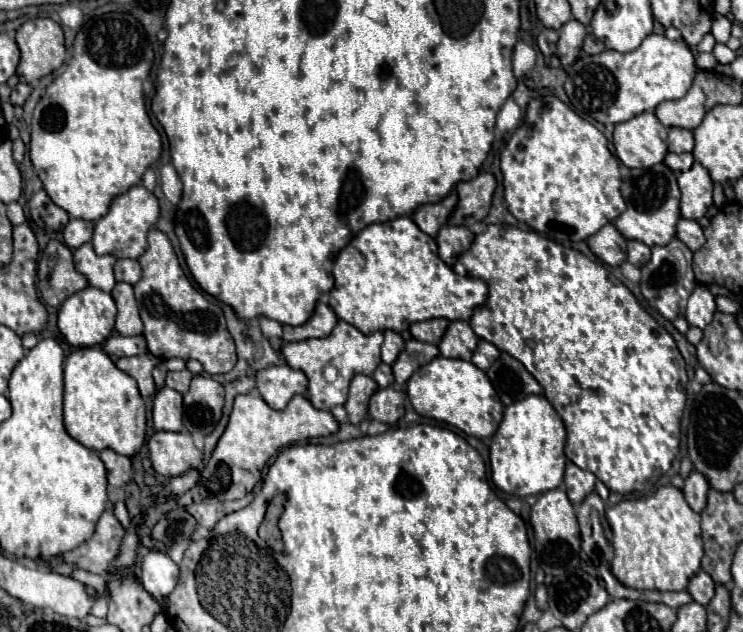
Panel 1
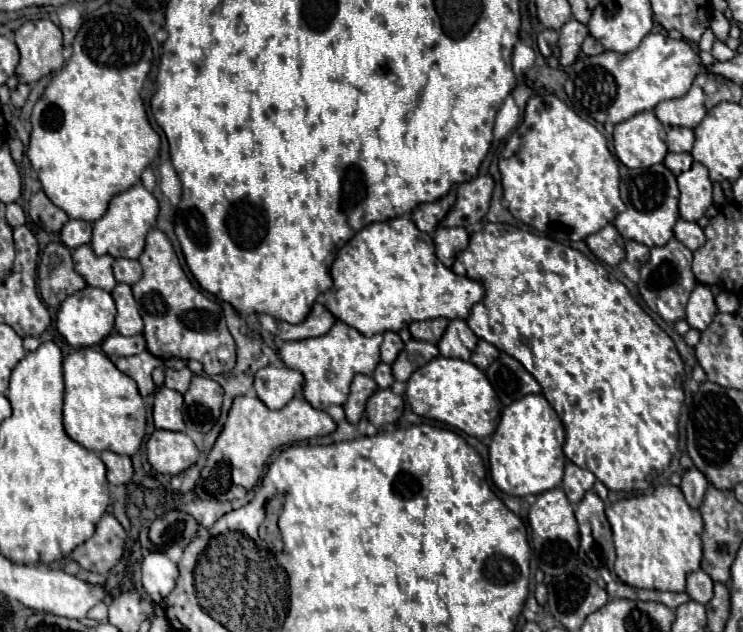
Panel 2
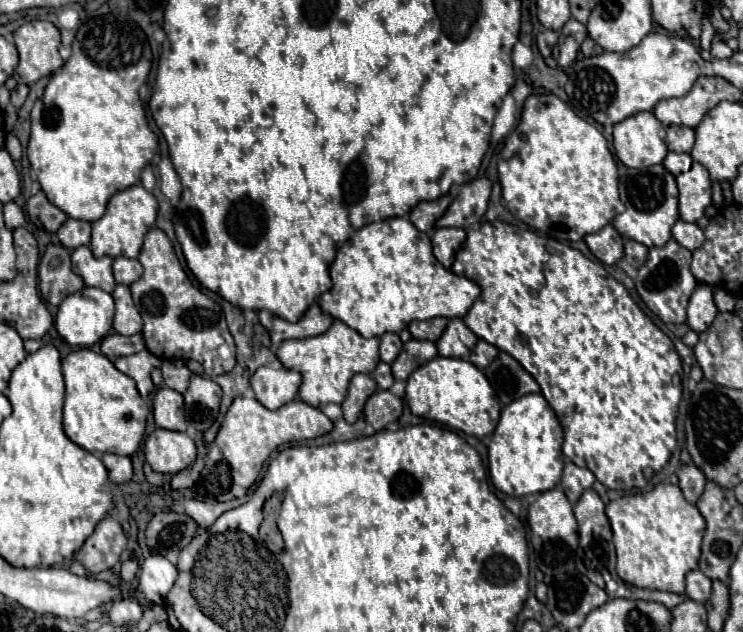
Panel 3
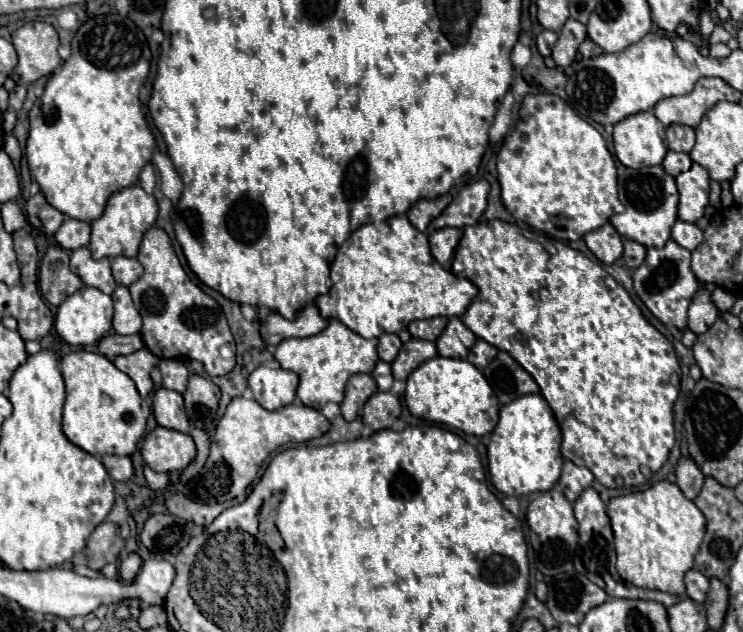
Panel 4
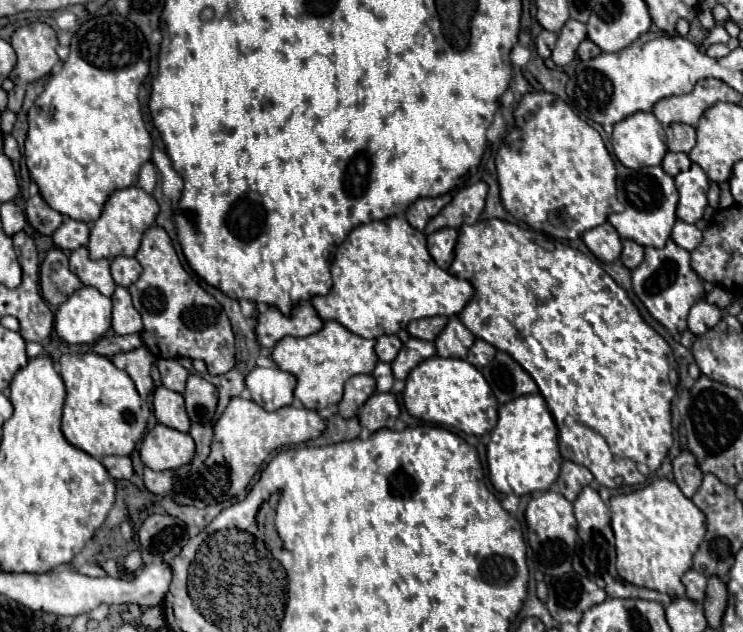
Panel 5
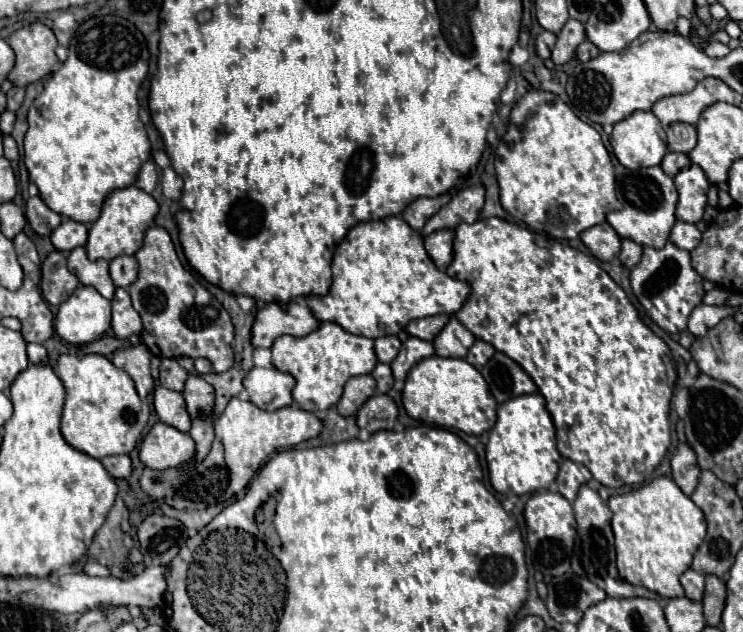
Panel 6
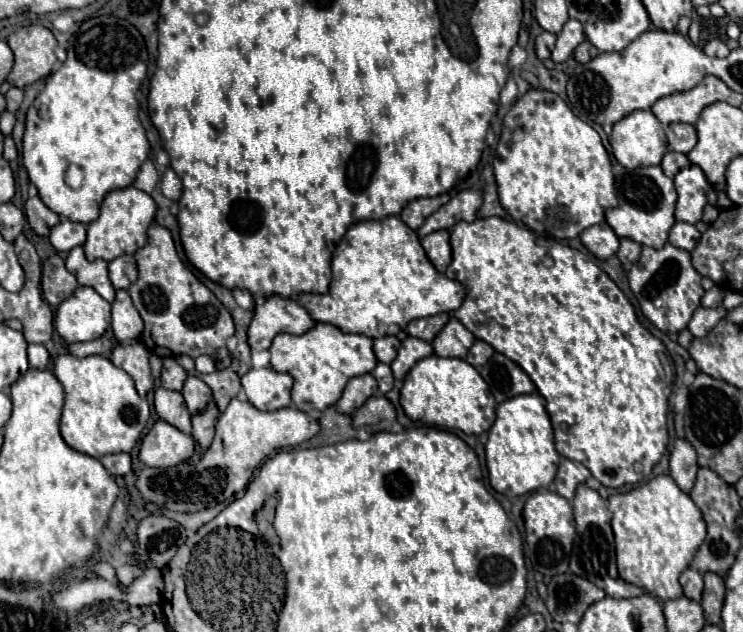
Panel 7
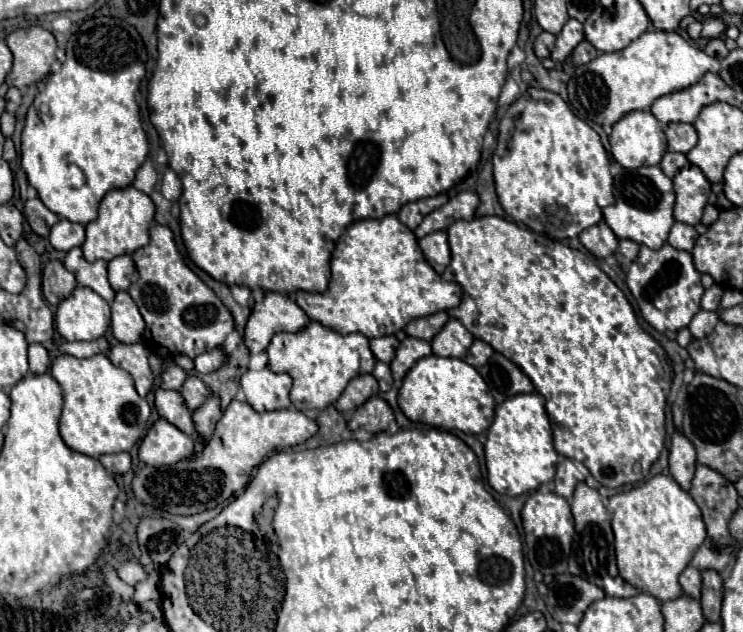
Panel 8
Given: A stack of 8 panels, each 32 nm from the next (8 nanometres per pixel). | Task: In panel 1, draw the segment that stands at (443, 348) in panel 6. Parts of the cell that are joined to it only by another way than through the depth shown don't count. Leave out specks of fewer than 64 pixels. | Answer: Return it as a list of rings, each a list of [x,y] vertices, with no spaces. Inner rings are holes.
[[[454,320],[454,322],[450,322],[450,326],[448,326],[444,338],[440,340],[438,348],[440,348],[440,354],[446,358],[470,360],[472,352],[476,348],[476,342],[478,342],[478,338],[470,330],[468,322]]]

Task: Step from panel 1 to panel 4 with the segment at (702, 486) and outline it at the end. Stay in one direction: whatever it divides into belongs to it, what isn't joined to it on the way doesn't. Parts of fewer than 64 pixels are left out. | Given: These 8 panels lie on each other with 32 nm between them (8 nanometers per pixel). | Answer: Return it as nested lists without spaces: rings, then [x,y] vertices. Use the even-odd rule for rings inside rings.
[[[680,458],[676,464],[676,484],[684,492],[688,500],[694,500],[704,484],[704,474],[696,466],[696,462],[688,458]]]

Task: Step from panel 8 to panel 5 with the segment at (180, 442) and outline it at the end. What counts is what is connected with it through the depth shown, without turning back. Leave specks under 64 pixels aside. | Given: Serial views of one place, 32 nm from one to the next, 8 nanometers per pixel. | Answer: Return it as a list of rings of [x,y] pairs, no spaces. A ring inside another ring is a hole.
[[[156,424],[142,440],[142,462],[152,470],[176,470],[194,458],[194,440],[164,424]]]

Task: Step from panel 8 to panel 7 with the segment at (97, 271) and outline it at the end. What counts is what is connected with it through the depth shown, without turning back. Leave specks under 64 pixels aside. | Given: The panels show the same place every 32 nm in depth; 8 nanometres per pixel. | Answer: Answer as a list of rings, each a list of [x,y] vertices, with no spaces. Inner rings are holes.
[[[78,246],[68,252],[66,268],[68,268],[68,272],[72,272],[76,276],[80,286],[94,288],[108,302],[114,300],[116,290],[112,288],[112,284],[108,280],[108,262],[106,260],[88,262],[84,256],[84,250]]]

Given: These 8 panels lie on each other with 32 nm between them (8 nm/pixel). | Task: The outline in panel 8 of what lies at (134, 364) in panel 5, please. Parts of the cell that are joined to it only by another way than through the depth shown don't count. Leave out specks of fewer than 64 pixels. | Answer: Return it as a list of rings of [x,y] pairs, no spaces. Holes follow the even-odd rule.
[[[142,342],[136,344],[114,344],[108,352],[108,358],[114,366],[126,370],[136,384],[136,390],[142,398],[146,398],[148,390],[152,388],[152,380],[154,374],[148,366],[148,358],[146,358],[146,348]]]

